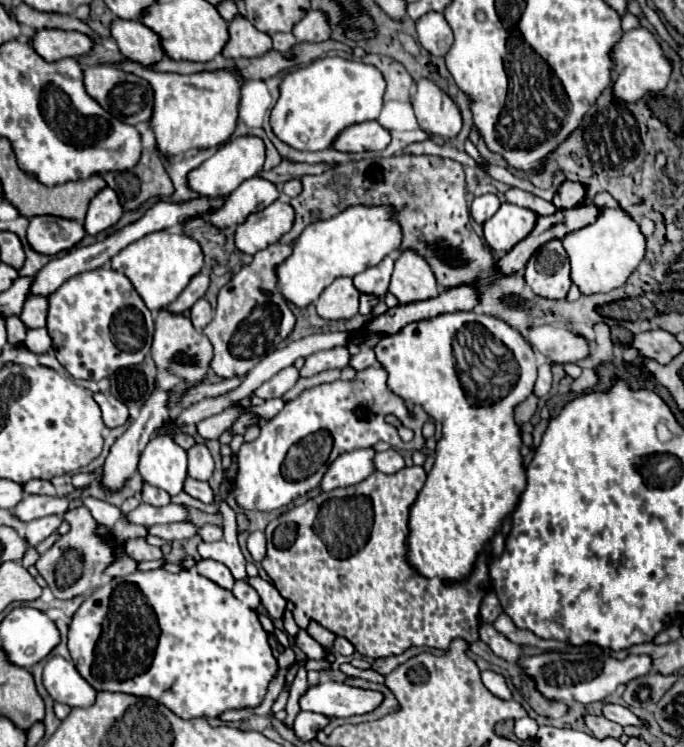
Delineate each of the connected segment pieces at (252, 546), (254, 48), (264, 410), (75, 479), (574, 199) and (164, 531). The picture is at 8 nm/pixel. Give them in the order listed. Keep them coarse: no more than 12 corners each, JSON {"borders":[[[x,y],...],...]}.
{"borders":[[[251,532],[247,550],[255,562],[267,552],[265,534]],[[243,16],[229,22],[225,58],[257,58],[271,38]],[[283,398],[267,400],[255,406],[261,418],[273,418],[285,406]],[[101,472],[78,473],[72,477],[75,488],[101,481]],[[563,182],[553,204],[575,208],[583,204],[587,186],[581,182]],[[191,522],[151,526],[149,534],[167,542],[197,536]]]}

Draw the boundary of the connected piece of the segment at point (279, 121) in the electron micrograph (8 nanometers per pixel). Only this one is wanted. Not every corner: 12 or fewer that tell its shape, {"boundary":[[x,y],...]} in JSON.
{"boundary":[[321,58],[289,72],[273,134],[325,150],[377,120],[377,68]]}

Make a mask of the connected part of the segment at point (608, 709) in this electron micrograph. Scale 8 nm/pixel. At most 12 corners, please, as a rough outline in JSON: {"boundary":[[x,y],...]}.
{"boundary":[[605,704],[601,712],[621,726],[647,728],[627,706]]}

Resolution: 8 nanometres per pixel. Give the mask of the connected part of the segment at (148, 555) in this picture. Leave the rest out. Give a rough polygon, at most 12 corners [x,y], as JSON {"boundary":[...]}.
{"boundary":[[143,538],[125,542],[127,556],[161,560],[161,548],[149,546]]}

